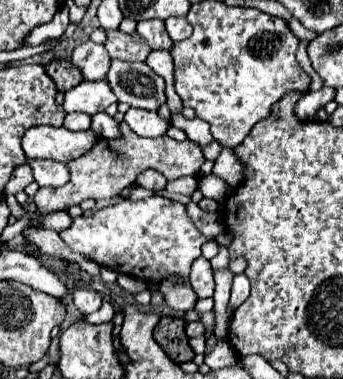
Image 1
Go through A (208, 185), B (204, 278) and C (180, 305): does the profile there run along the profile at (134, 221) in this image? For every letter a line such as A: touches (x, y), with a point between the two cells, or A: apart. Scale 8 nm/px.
A: apart
B: touches (191, 267)
C: touches (174, 282)

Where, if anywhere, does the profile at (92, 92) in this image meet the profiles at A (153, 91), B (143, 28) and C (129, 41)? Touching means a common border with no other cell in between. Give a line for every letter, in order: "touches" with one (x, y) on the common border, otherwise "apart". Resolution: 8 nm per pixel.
A: touches (112, 90)
B: apart
C: apart

